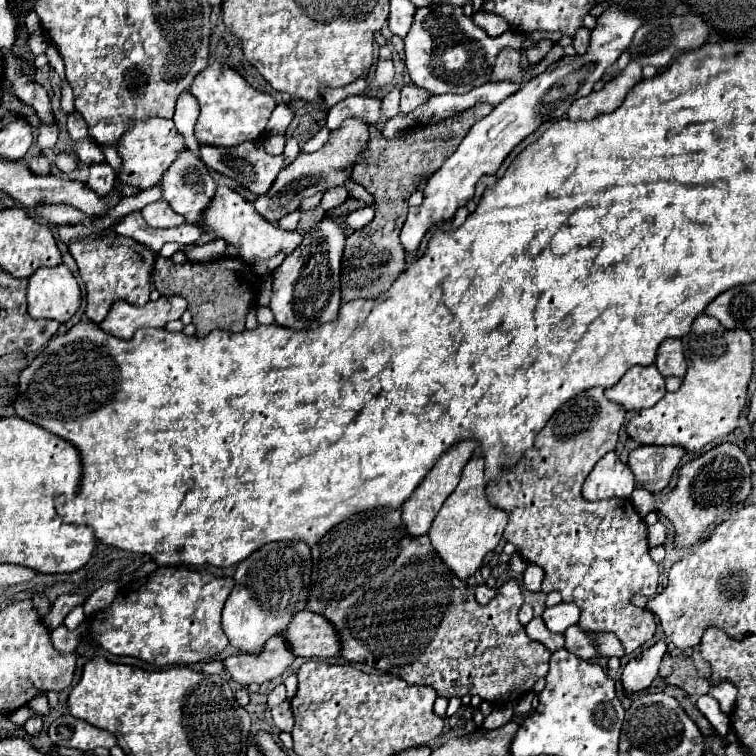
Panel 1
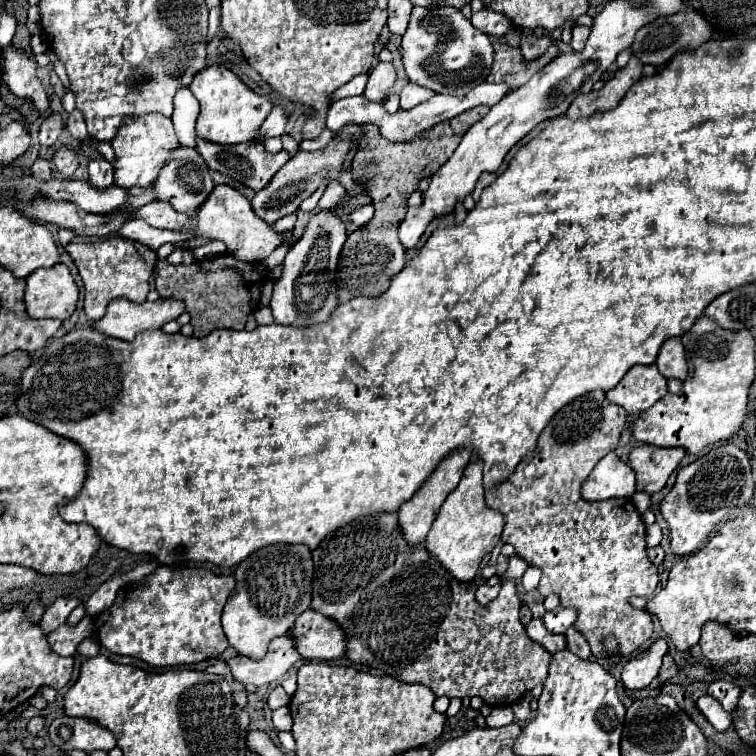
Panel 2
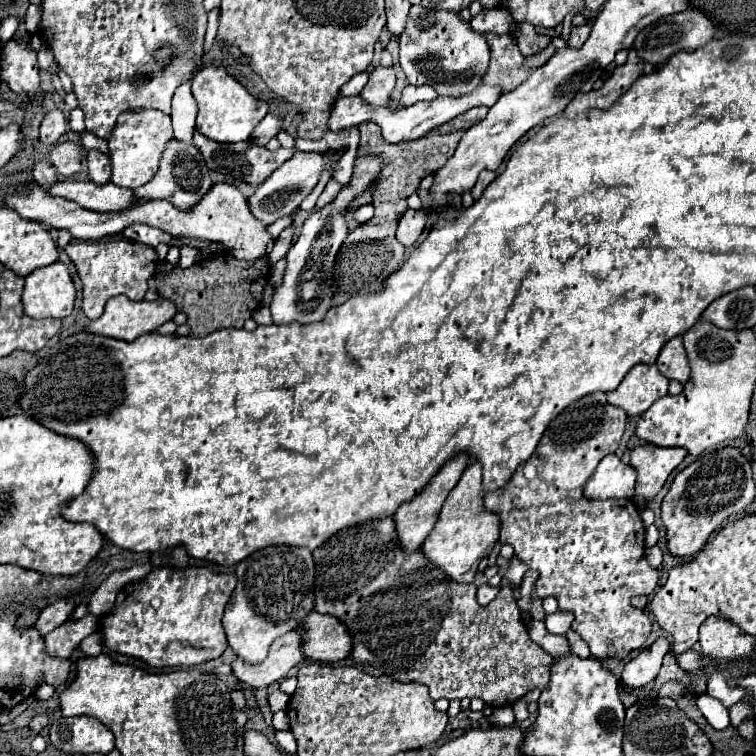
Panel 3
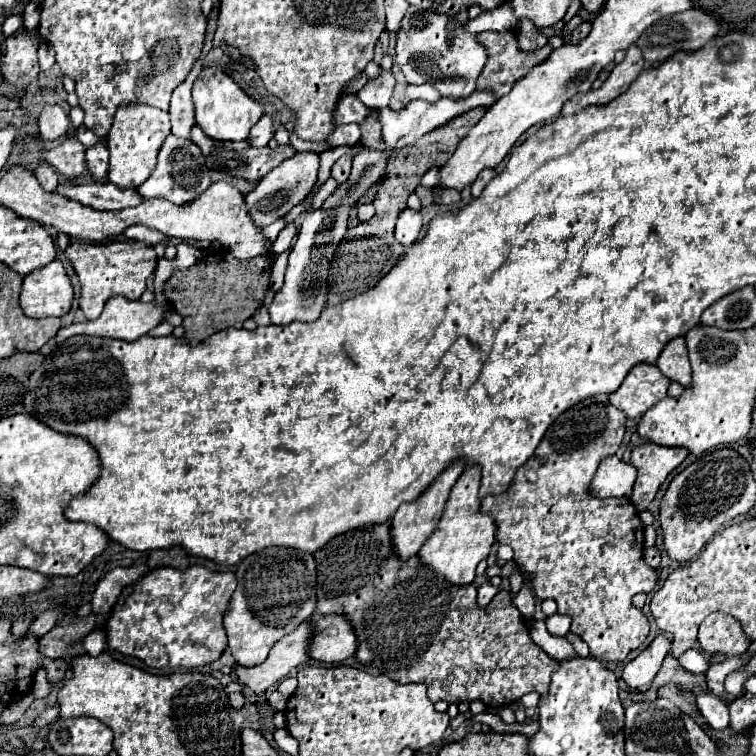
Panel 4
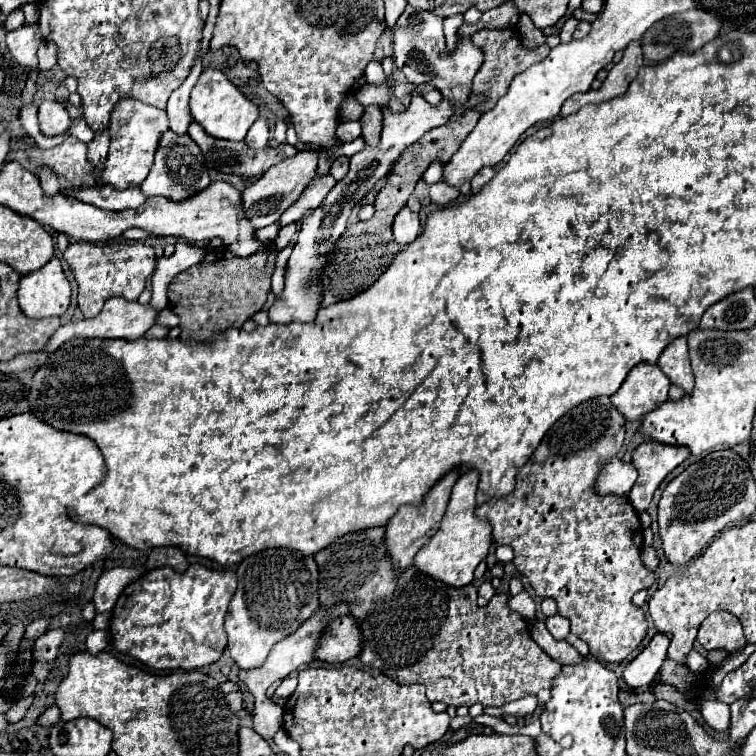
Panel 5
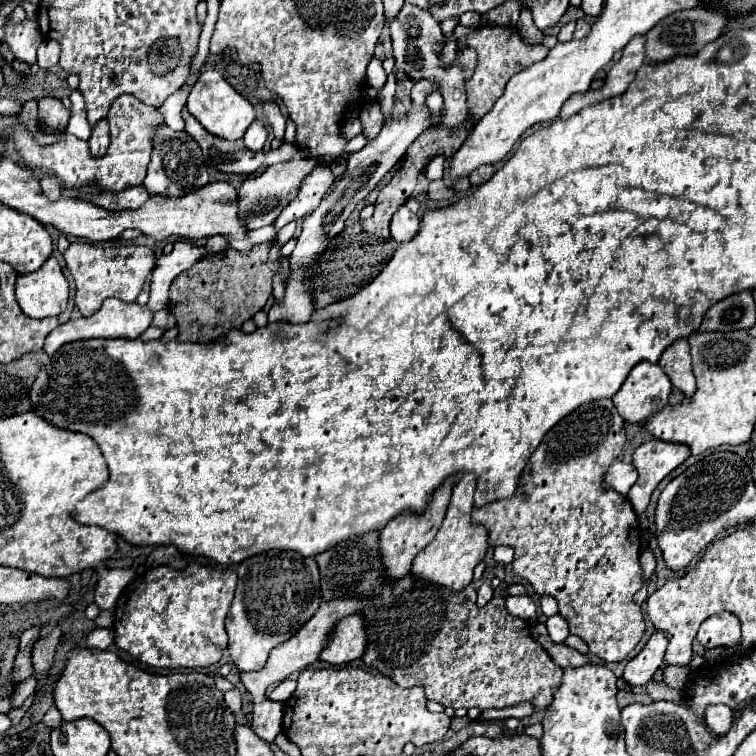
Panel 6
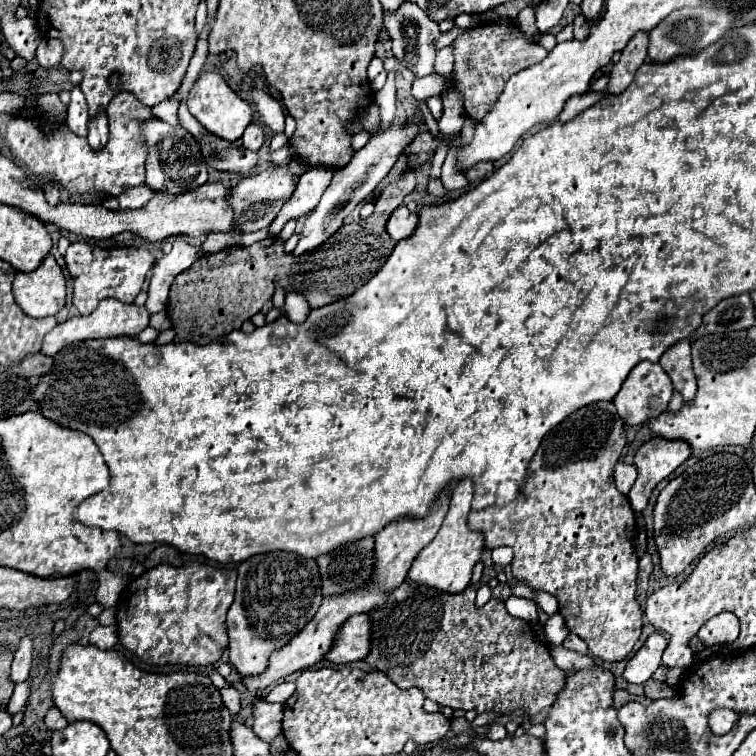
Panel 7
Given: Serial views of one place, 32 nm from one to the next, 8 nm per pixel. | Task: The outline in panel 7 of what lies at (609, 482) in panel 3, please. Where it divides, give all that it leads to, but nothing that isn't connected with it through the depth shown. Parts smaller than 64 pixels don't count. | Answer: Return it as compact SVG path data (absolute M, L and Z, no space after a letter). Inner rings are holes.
M618 462L614 468L614 480L616 480L616 488L622 494L628 494L634 480L636 480L636 466L628 466L624 462Z

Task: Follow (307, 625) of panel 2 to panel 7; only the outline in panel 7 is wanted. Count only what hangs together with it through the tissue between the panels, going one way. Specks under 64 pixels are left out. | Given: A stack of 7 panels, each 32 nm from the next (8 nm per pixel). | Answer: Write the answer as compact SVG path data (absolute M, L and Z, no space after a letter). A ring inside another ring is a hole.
M368 614L350 616L346 624L340 628L332 650L326 654L326 660L334 664L348 664L348 662L364 660L372 644L370 628L372 628L372 620Z

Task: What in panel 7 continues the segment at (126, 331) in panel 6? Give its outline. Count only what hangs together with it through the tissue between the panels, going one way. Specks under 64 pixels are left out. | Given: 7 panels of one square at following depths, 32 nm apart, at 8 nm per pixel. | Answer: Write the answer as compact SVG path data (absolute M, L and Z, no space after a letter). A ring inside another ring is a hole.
M106 298L98 304L98 308L88 314L88 316L72 316L66 322L54 326L42 342L42 354L44 356L54 356L58 350L74 344L74 342L82 342L82 340L90 340L90 338L112 338L112 336L136 336L138 332L142 332L148 326L148 310L144 306L136 306L136 304L124 304L118 302L114 298Z

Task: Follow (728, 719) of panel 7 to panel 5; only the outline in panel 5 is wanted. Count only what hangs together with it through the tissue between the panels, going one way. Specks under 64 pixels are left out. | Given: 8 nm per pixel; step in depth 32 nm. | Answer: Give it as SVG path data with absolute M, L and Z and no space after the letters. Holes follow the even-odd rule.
M704 702L702 716L706 724L716 732L726 732L730 726L730 708L724 702Z

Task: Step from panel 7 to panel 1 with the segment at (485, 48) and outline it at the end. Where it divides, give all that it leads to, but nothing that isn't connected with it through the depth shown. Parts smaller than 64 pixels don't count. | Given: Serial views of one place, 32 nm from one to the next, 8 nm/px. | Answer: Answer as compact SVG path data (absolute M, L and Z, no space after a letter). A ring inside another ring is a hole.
M554 44L552 50L546 54L546 58L542 58L536 66L528 66L526 70L522 70L520 66L520 52L514 50L514 48L502 48L502 52L498 54L496 58L496 64L494 64L494 72L490 76L492 82L498 82L498 80L510 80L514 84L524 84L528 82L532 76L544 72L550 64L554 64L556 60L560 60L564 56L564 50L560 44Z

